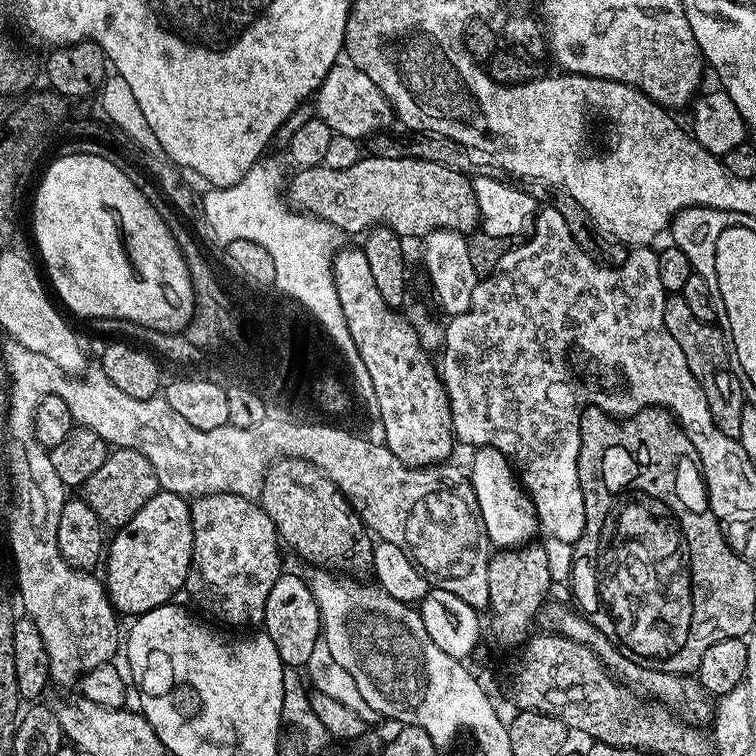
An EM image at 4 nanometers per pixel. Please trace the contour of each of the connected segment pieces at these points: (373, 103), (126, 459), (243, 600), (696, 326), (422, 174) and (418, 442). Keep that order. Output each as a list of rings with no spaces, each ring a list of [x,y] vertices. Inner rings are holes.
[[[337,62],[328,71],[326,78],[314,93],[316,115],[337,136],[354,138],[364,142],[377,134],[383,133],[391,124],[394,124],[392,104],[384,97],[382,90],[362,74],[350,62]],[[368,136],[368,137],[367,137]]]
[[[113,447],[107,453],[107,459],[101,468],[83,483],[82,498],[91,506],[94,514],[98,514],[98,518],[105,525],[122,526],[126,522],[130,522],[130,518],[134,518],[134,514],[138,514],[138,510],[142,510],[142,506],[146,506],[146,502],[150,502],[150,498],[154,498],[154,494],[159,491],[161,491],[161,486],[158,482],[158,474],[154,474],[154,466],[150,466],[150,458],[146,458],[146,454],[133,448]]]
[[[229,492],[197,496],[191,501],[190,507],[194,530],[194,550],[186,581],[186,592],[192,595],[192,600],[198,607],[205,608],[212,616],[217,616],[221,620],[219,621],[221,625],[263,625],[266,598],[270,598],[270,590],[274,582],[282,575],[282,568],[280,568],[282,544],[276,535],[274,522],[270,522],[270,514],[266,514],[266,510],[260,507],[255,499]]]
[[[672,294],[665,299],[664,321],[666,330],[674,338],[674,342],[682,346],[682,354],[686,354],[686,366],[690,366],[690,374],[694,374],[706,398],[706,406],[710,406],[710,418],[714,426],[722,430],[722,434],[726,434],[731,440],[739,440],[742,430],[742,414],[746,407],[745,385],[734,367],[725,333],[716,324],[707,324],[694,318],[690,306],[686,306],[683,295],[680,294]]]
[[[379,154],[365,155],[358,162],[354,162],[354,166],[350,166],[350,170],[330,170],[323,166],[318,168],[302,168],[295,174],[296,177],[289,179],[286,184],[286,200],[289,205],[295,211],[301,214],[307,214],[310,216],[316,216],[319,220],[325,220],[330,222],[341,232],[341,234],[348,234],[348,232],[360,232],[359,234],[367,233],[369,230],[384,225],[392,229],[397,236],[401,238],[409,238],[408,236],[420,236],[419,238],[427,237],[429,232],[459,232],[461,234],[472,234],[477,231],[480,223],[480,211],[478,210],[478,202],[476,201],[476,195],[472,189],[472,180],[469,177],[464,177],[460,173],[459,167],[447,168],[442,166],[438,162],[426,162],[425,160],[419,160],[414,154],[405,154],[403,156],[382,156]]]
[[[343,247],[336,253],[336,257],[332,262],[332,274],[335,278],[335,289],[338,290],[339,304],[342,306],[343,316],[347,320],[347,328],[350,330],[351,337],[354,338],[354,344],[358,347],[359,354],[362,355],[362,360],[366,363],[366,368],[370,373],[370,378],[373,379],[375,393],[378,394],[378,408],[379,408],[379,425],[382,426],[383,443],[391,450],[391,453],[398,458],[400,462],[408,468],[426,468],[433,467],[451,459],[451,452],[456,447],[455,432],[452,429],[452,409],[448,402],[448,392],[444,388],[443,379],[440,377],[439,371],[436,370],[433,364],[428,360],[429,353],[424,348],[420,341],[419,331],[417,327],[413,326],[402,316],[397,309],[390,307],[382,298],[382,294],[378,291],[378,286],[375,285],[375,279],[371,276],[370,266],[367,263],[366,256],[363,249],[359,247],[347,248]]]

